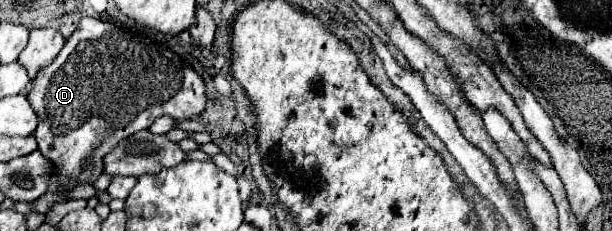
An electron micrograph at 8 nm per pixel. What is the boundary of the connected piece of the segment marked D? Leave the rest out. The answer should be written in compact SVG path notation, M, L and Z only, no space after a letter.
M82 17L78 29L70 35L56 59L36 73L26 97L38 115L38 127L34 133L38 151L54 165L48 193L38 197L32 207L32 211L40 215L46 215L54 203L64 203L64 193L76 185L92 185L102 175L106 153L110 153L118 141L148 129L154 119L162 115L170 115L178 121L192 119L206 109L208 101L204 79L180 55L174 55L170 49L144 45L126 27L94 17Z

